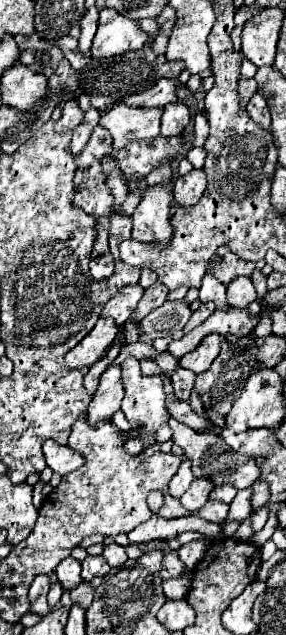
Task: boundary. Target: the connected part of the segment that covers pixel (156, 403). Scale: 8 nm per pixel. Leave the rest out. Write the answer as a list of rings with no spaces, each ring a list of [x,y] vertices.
[[[126,358],[122,364],[120,364],[120,370],[122,370],[122,384],[124,384],[124,400],[122,400],[122,406],[120,410],[124,412],[126,420],[130,422],[132,430],[138,432],[138,438],[142,440],[150,440],[156,430],[160,426],[164,426],[170,418],[166,406],[164,406],[164,400],[166,400],[166,394],[164,394],[164,384],[162,384],[162,378],[160,376],[144,376],[142,370],[140,370],[140,362],[136,358]]]

